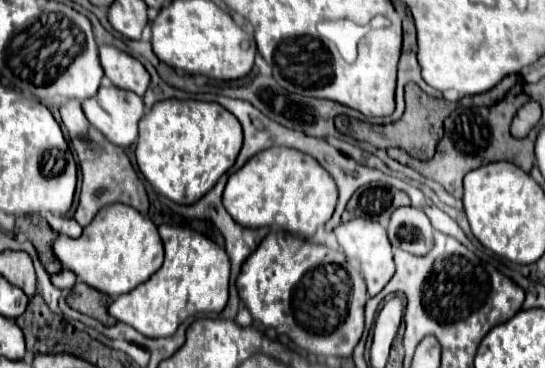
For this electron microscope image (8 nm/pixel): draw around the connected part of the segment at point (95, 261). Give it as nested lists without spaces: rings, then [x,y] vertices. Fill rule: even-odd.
[[[109,205],[101,209],[83,229],[81,237],[71,239],[59,235],[53,243],[53,251],[67,269],[75,271],[79,281],[111,297],[129,293],[147,281],[163,263],[163,243],[157,227],[129,205]]]

